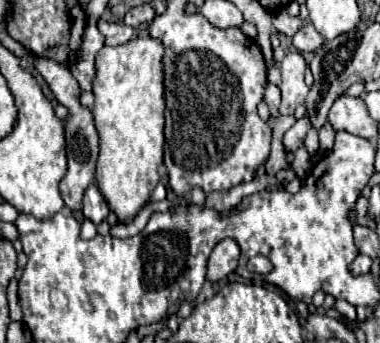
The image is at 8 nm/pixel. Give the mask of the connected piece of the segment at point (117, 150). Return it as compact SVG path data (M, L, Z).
M137 36L137 38L133 38L133 40L129 40L121 46L103 46L101 52L97 54L97 74L95 74L95 82L93 82L93 96L95 96L93 118L95 118L99 138L101 138L101 152L99 152L99 160L97 160L95 180L97 180L97 186L99 186L101 194L107 200L109 208L119 216L121 222L129 222L147 204L153 188L159 182L157 168L163 164L163 144L165 144L165 136L163 136L163 126L165 126L165 86L163 86L163 80L165 80L165 74L163 74L163 68L161 68L161 56L163 54L165 54L165 48L163 48L161 40L153 40L151 36Z

